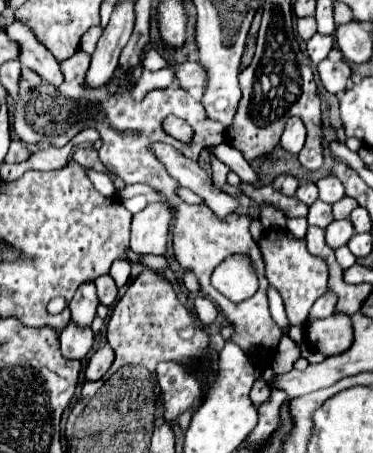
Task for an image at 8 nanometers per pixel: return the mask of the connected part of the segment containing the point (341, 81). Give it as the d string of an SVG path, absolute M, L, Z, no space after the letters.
M323 59L323 63L317 65L317 73L323 87L333 95L341 95L347 89L347 81L351 77L351 69L345 61L333 63L329 59Z

